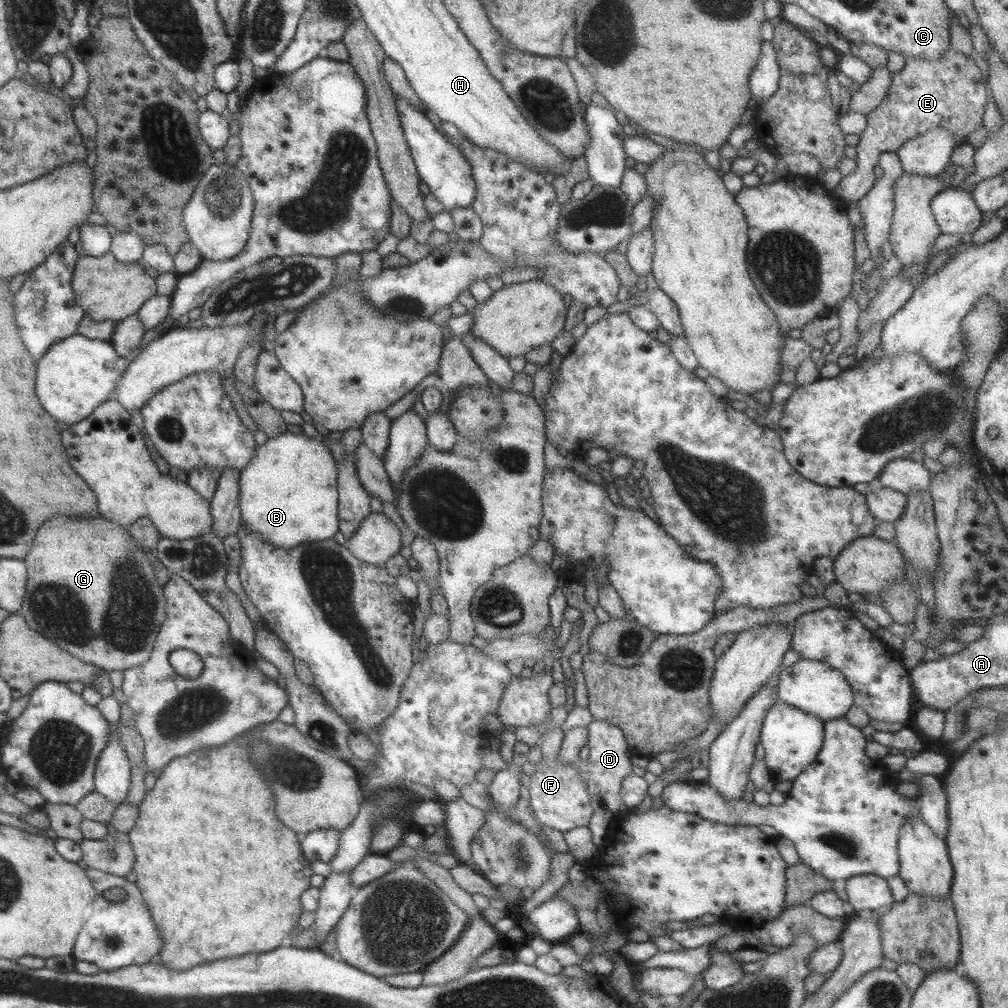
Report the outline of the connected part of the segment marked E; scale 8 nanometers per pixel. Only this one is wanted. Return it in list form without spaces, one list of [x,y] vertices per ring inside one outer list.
[[[947,46],[944,54],[935,61],[908,59],[905,65],[891,74],[891,84],[879,106],[865,114],[867,126],[858,134],[855,146],[857,168],[842,176],[839,184],[831,190],[843,202],[863,198],[873,186],[878,175],[877,161],[882,152],[895,153],[906,141],[933,127],[943,127],[955,135],[957,144],[966,143],[969,132],[982,124],[983,111],[987,105],[988,90],[982,82],[981,72],[972,58],[957,53]]]

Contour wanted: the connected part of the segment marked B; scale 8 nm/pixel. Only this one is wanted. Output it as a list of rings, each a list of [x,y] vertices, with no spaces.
[[[287,430],[277,434],[277,436],[267,437],[267,440],[262,445],[255,448],[255,454],[247,462],[247,466],[239,471],[239,512],[241,514],[241,522],[245,524],[245,528],[249,530],[248,532],[258,535],[258,538],[263,543],[273,544],[275,548],[289,550],[289,548],[293,548],[297,544],[332,539],[333,535],[338,532],[337,464],[327,450],[325,443],[319,442],[304,433],[296,435]]]

